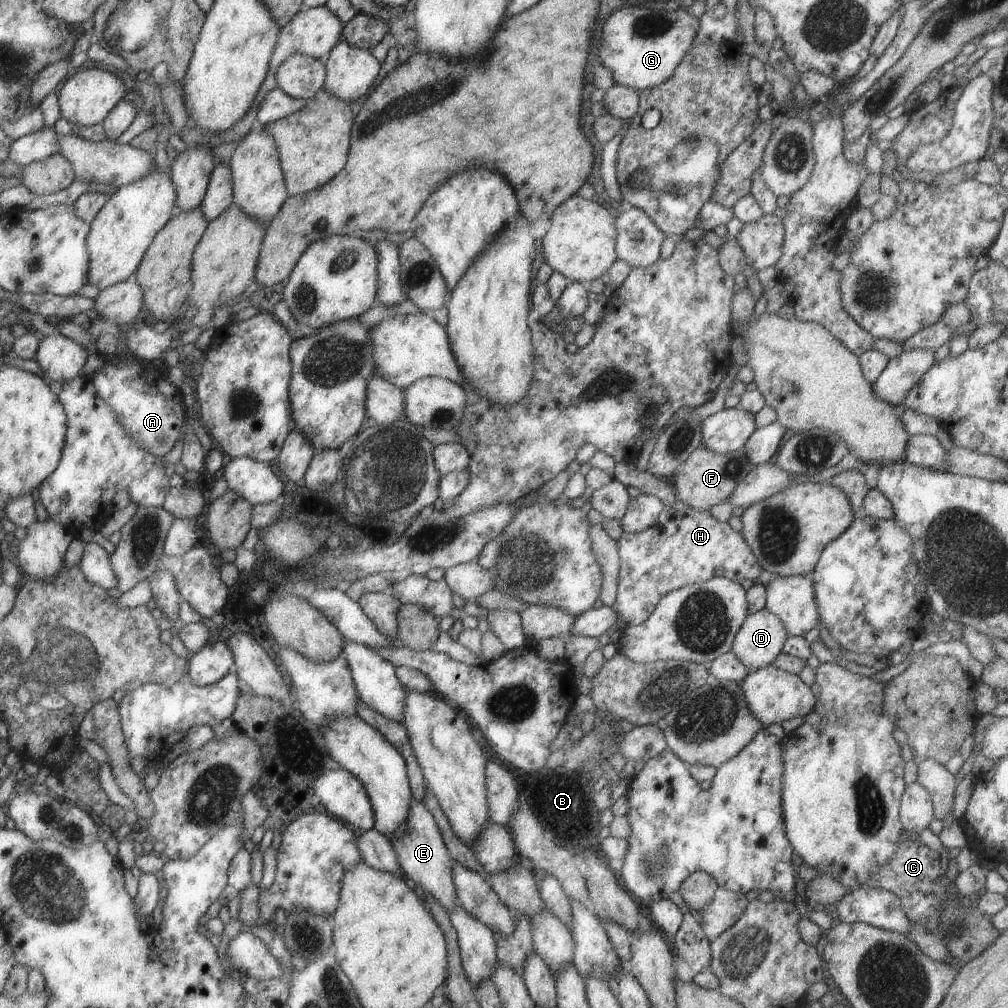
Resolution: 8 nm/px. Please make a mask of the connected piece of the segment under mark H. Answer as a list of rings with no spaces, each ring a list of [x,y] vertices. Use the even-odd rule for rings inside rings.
[[[679,499],[675,500],[673,506],[663,506],[655,524],[651,524],[647,530],[635,534],[622,531],[621,536],[616,540],[616,545],[620,569],[615,604],[610,607],[617,612],[619,619],[625,625],[637,625],[646,621],[659,599],[673,589],[701,584],[713,577],[725,577],[738,583],[743,578],[757,582],[762,570],[740,532],[729,527],[727,522],[720,522],[713,518],[709,510],[695,510]]]

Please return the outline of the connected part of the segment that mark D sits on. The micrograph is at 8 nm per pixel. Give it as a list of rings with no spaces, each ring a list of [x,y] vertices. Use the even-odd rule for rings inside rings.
[[[762,608],[747,613],[735,634],[730,651],[749,672],[753,672],[759,667],[771,665],[775,656],[783,652],[782,646],[786,638],[779,617]]]

